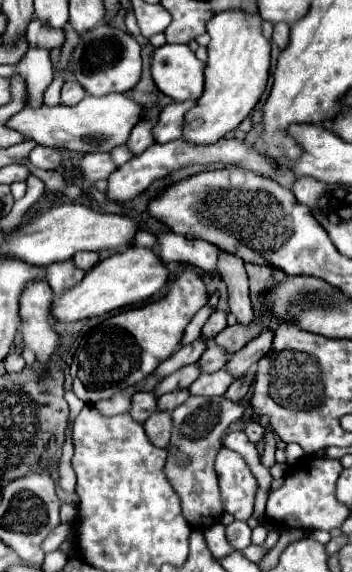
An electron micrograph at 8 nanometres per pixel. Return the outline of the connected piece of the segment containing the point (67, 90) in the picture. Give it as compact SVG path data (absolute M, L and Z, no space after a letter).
M68 79L62 87L60 101L62 101L62 105L76 105L84 99L84 95L86 95L86 91L80 87L80 83L76 83L74 79Z

